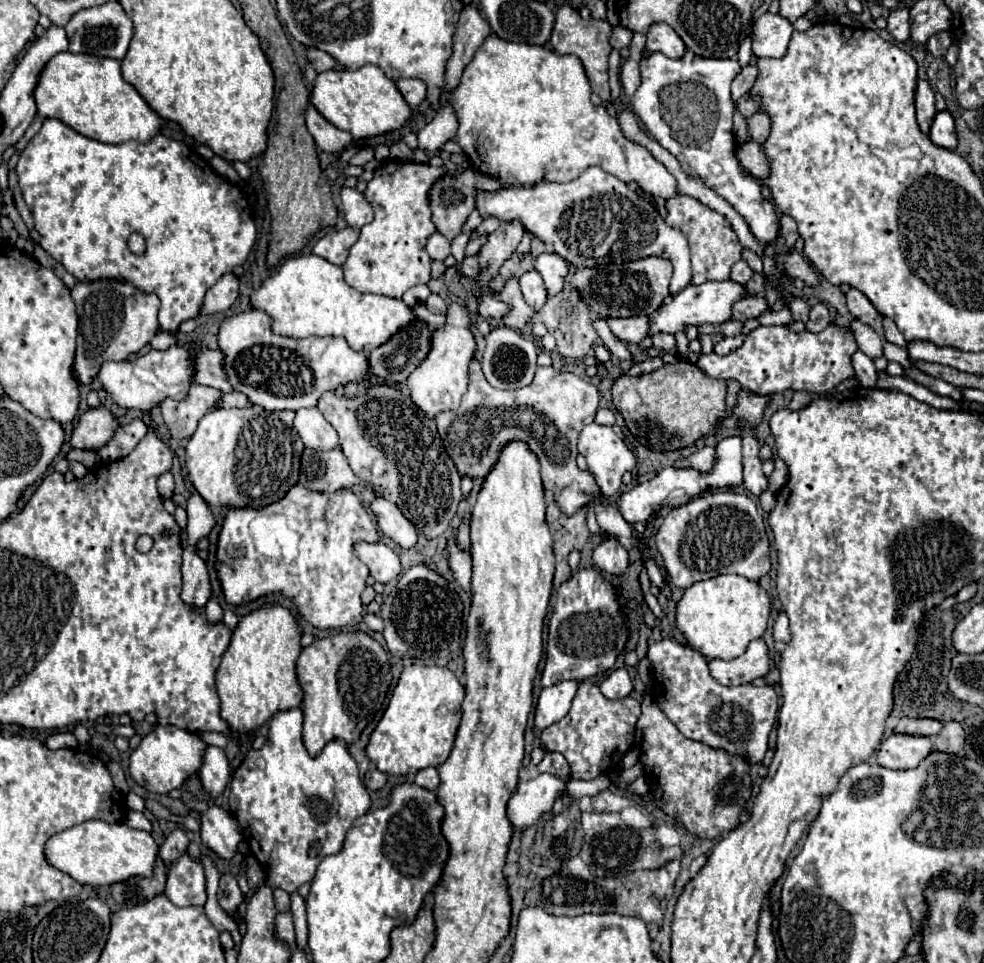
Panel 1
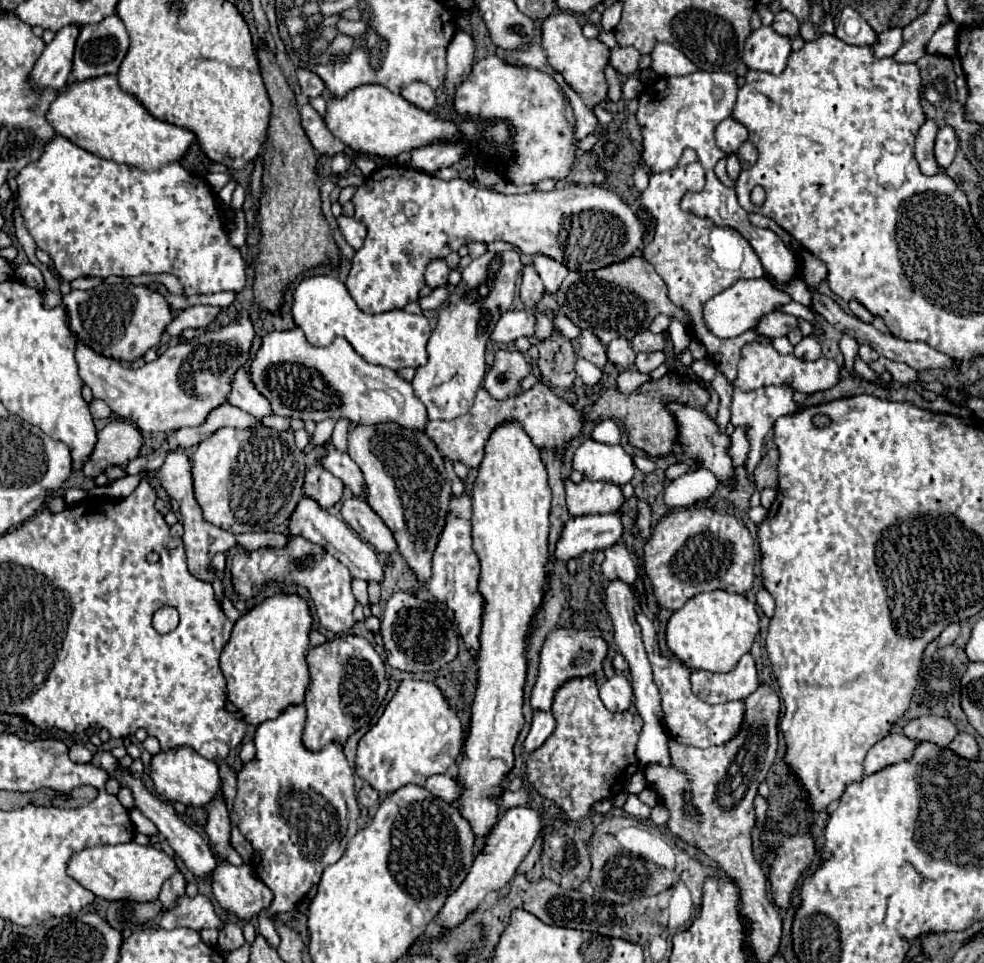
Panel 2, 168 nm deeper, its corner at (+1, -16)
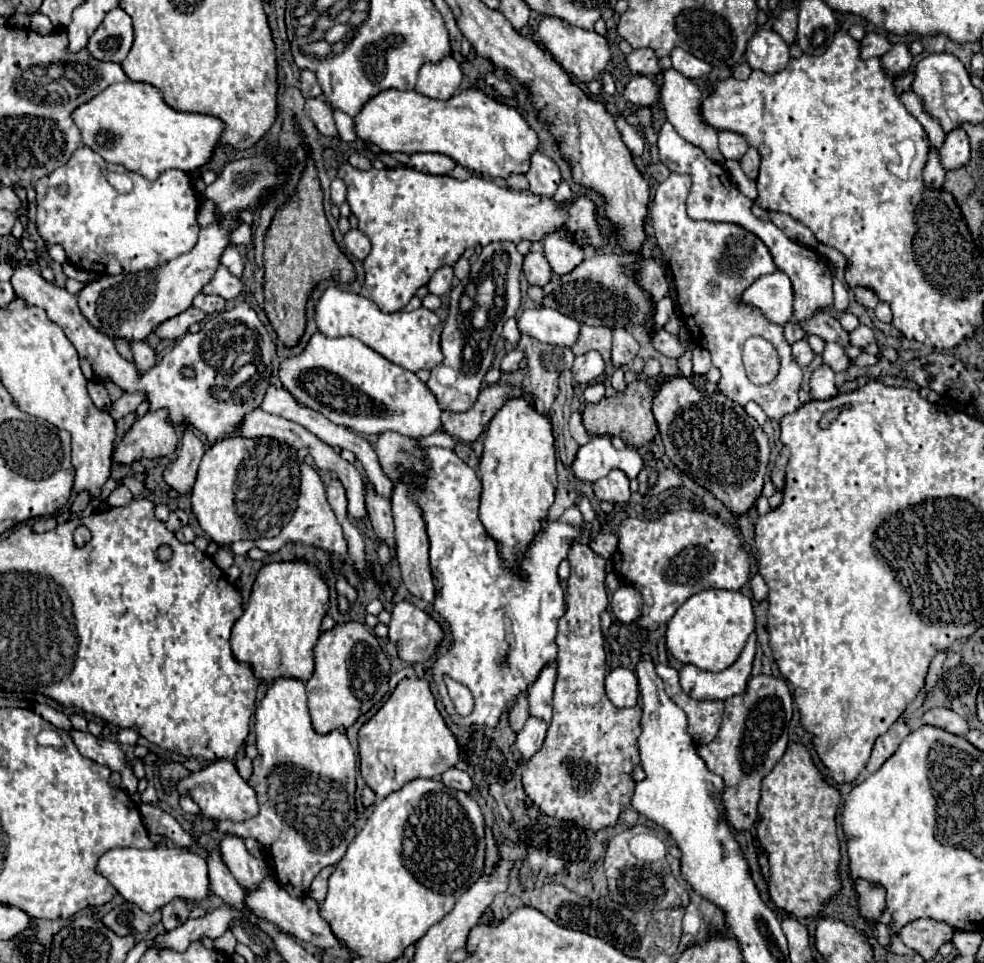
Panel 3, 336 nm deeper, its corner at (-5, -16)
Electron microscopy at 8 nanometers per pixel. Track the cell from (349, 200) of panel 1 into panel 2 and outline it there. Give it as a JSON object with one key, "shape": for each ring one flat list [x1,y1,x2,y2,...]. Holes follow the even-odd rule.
{"shape":[[340,216,340,218,338,218,338,226,340,226,340,232,344,234,346,242,348,242,354,250,360,250,362,244,364,244,364,238,366,238,366,228,364,228,364,224,360,224,360,222,354,220,354,218]]}

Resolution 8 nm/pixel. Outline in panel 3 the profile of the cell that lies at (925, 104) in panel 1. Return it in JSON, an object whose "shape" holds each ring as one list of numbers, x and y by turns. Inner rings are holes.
{"shape":[[930,148,930,152,928,152,928,162,926,162,926,168,924,168,924,182,926,182,930,188,942,188,944,174,946,174,946,170,944,170,942,164,940,164,938,148]]}

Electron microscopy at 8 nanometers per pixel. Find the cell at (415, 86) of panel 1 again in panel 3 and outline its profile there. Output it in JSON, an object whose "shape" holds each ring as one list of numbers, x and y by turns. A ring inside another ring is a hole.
{"shape":[[448,56,438,64,424,64,418,72,418,82,414,90,434,100,448,100,460,86,460,80,462,70,458,62]]}

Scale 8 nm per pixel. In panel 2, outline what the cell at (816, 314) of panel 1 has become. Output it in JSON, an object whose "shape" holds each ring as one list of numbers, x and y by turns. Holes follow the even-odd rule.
{"shape":[[814,334,802,338,802,340,794,346,794,356,800,358,800,360,818,360,818,358,820,358,818,338,816,338]]}

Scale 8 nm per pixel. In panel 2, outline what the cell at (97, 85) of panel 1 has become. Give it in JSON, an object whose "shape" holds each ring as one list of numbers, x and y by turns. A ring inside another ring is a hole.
{"shape":[[116,76,74,82,50,104,46,118,60,136,72,140,80,148,144,172,158,172,162,166,182,160,196,140,192,130,154,118,136,96,122,92]]}

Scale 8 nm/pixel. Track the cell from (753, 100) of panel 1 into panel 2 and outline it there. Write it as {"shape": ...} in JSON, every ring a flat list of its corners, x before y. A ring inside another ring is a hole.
{"shape":[[734,118,722,120,716,128,716,144,722,152,726,152,726,156,736,152,740,144,746,142,746,138,748,138,748,130]]}

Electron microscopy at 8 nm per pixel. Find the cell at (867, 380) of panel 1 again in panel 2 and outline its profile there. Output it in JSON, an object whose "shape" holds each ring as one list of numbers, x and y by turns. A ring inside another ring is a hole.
{"shape":[[842,334,842,338,840,338,840,350,842,350,842,354,844,354,846,368,848,368,848,370,852,370,854,356,858,354,858,342,856,342,852,336,848,336,848,334]]}

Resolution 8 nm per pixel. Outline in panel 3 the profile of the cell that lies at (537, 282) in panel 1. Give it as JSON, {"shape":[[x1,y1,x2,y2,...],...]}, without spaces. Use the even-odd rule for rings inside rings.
{"shape":[[528,252,524,256,524,274,532,286,544,286,552,278,552,268,542,252]]}

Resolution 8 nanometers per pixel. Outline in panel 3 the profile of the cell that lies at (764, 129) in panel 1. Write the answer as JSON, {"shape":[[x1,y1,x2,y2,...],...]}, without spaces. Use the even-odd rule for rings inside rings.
{"shape":[[748,148,748,152,742,156,740,164,742,164,744,174,746,174,750,180,756,180,758,168,760,168,760,154,758,154,758,150,756,150,756,148]]}

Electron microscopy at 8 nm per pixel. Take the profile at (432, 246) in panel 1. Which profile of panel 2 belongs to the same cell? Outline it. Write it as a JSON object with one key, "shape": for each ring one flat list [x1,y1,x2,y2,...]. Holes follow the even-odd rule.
{"shape":[[434,260,434,262,428,264,424,278,426,278,426,284,434,290,434,288,440,288,440,286,448,284,448,274,450,274,450,270,448,270,446,262,444,260]]}

